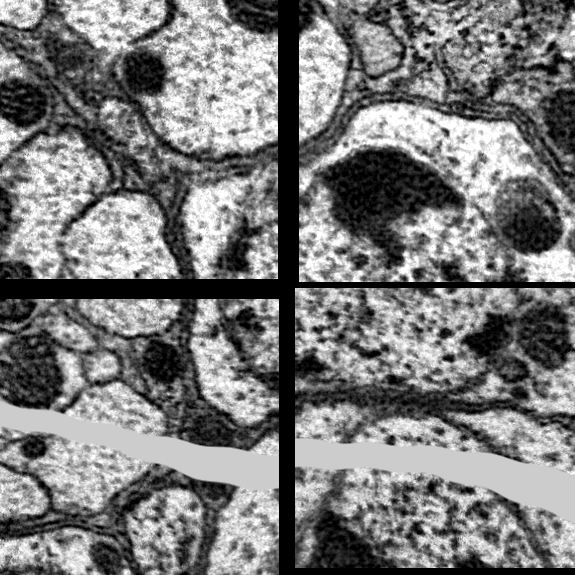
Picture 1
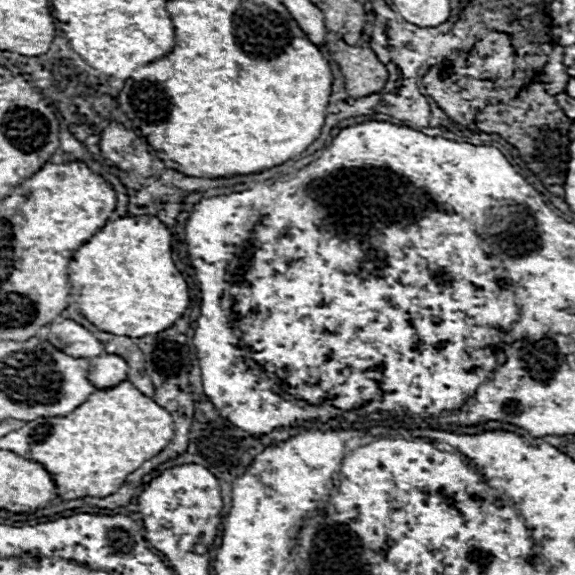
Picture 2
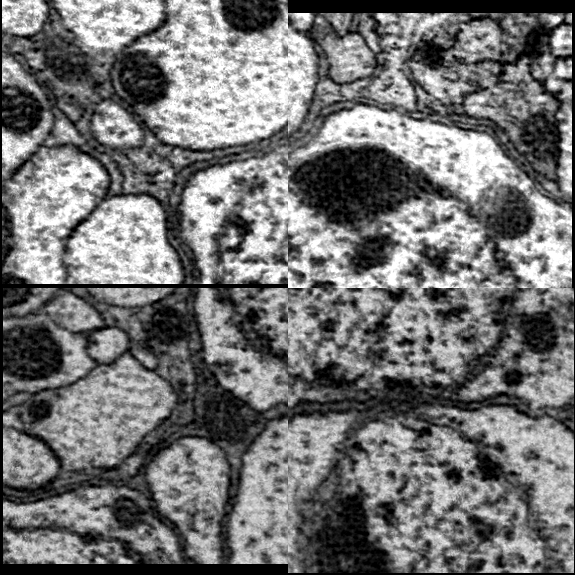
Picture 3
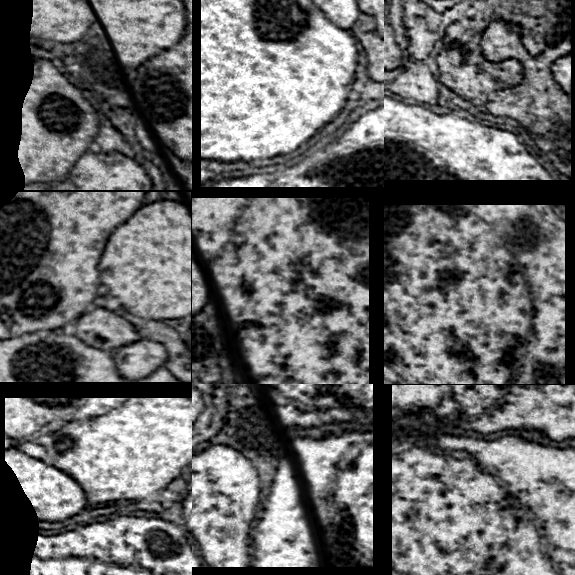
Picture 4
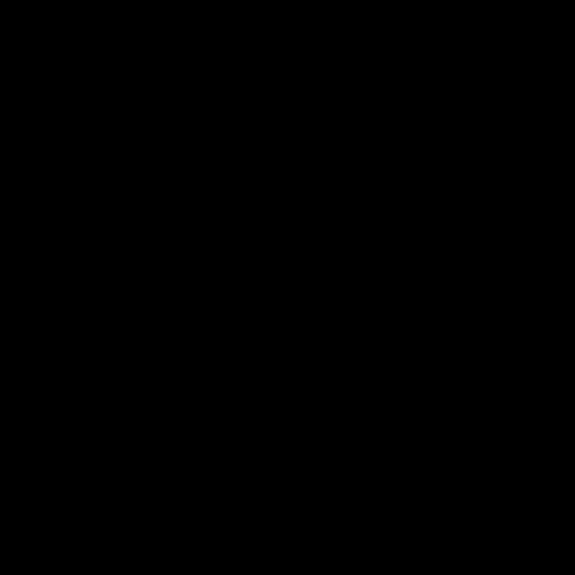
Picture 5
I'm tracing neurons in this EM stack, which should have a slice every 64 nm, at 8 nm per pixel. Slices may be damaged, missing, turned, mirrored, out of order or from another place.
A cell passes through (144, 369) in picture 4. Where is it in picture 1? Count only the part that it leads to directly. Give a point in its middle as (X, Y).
(100, 367)

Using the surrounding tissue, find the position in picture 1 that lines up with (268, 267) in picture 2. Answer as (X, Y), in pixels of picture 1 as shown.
(258, 254)

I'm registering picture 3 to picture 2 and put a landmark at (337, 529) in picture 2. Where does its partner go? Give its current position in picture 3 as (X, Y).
(340, 502)

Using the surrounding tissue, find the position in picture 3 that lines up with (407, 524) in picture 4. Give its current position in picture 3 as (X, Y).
(396, 497)

